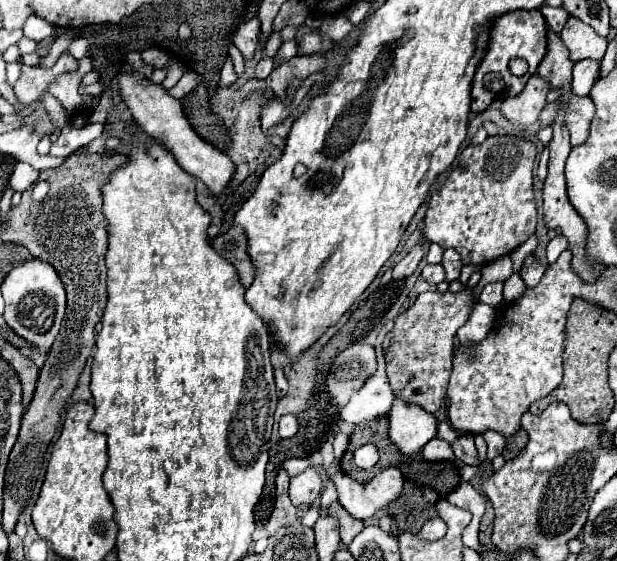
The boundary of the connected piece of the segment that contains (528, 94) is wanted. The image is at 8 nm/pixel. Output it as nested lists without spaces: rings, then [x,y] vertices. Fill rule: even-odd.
[[[535,73],[533,79],[529,79],[525,89],[521,91],[521,95],[503,101],[501,105],[503,115],[515,125],[529,125],[537,121],[539,113],[547,103],[549,89],[551,89],[549,83],[545,83],[545,79],[541,79],[541,75]]]

